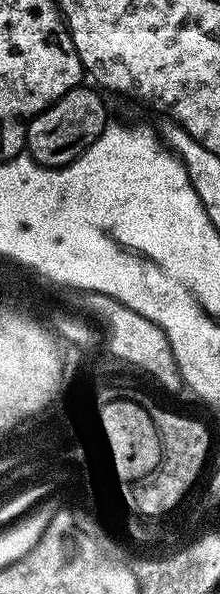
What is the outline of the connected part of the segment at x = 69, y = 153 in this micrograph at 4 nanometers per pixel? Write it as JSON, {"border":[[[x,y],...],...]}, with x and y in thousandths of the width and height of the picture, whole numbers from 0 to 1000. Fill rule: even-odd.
{"border":[[[368,143],[318,150],[264,170],[245,170],[191,190],[127,204],[123,259],[191,281],[282,283],[336,273],[377,254],[400,254],[427,237],[495,212],[477,162],[432,145]]]}

